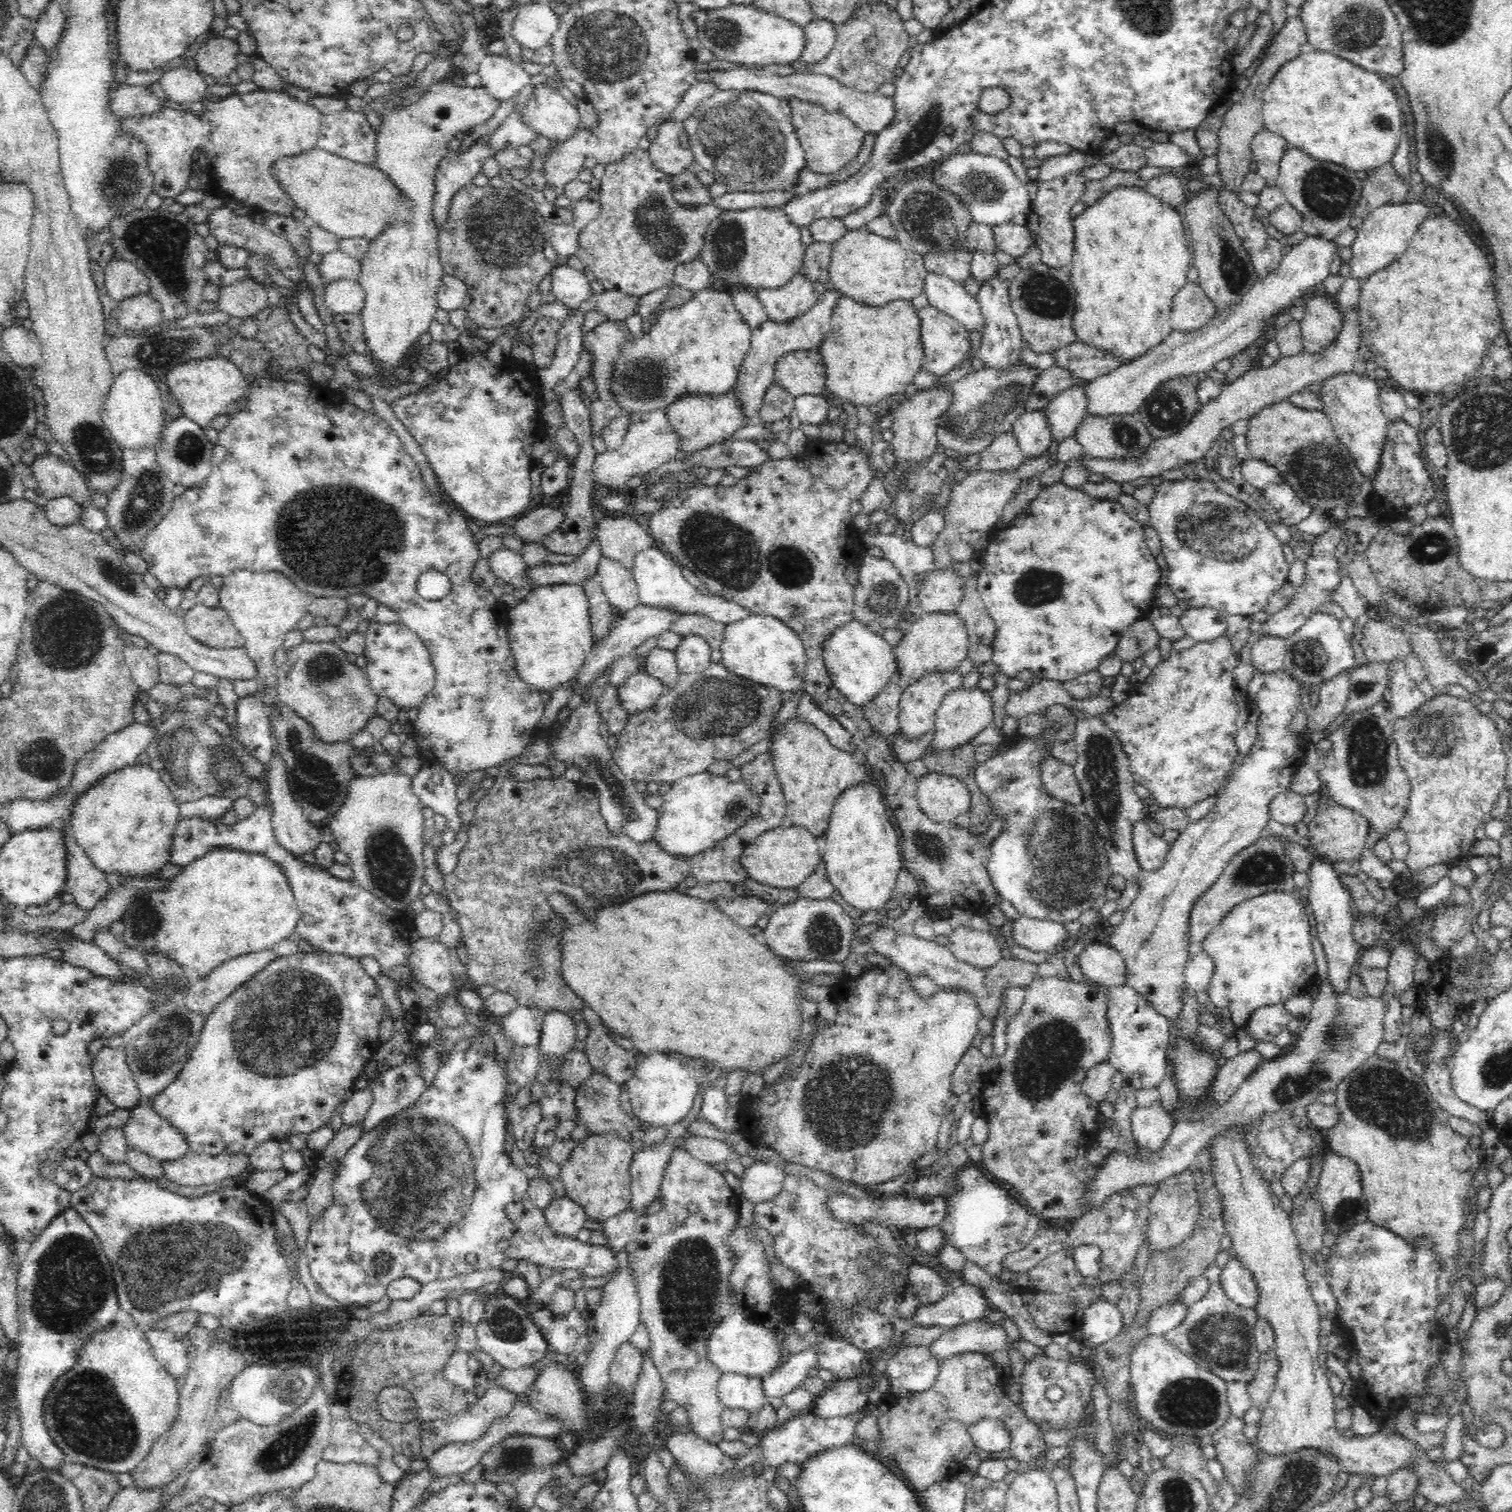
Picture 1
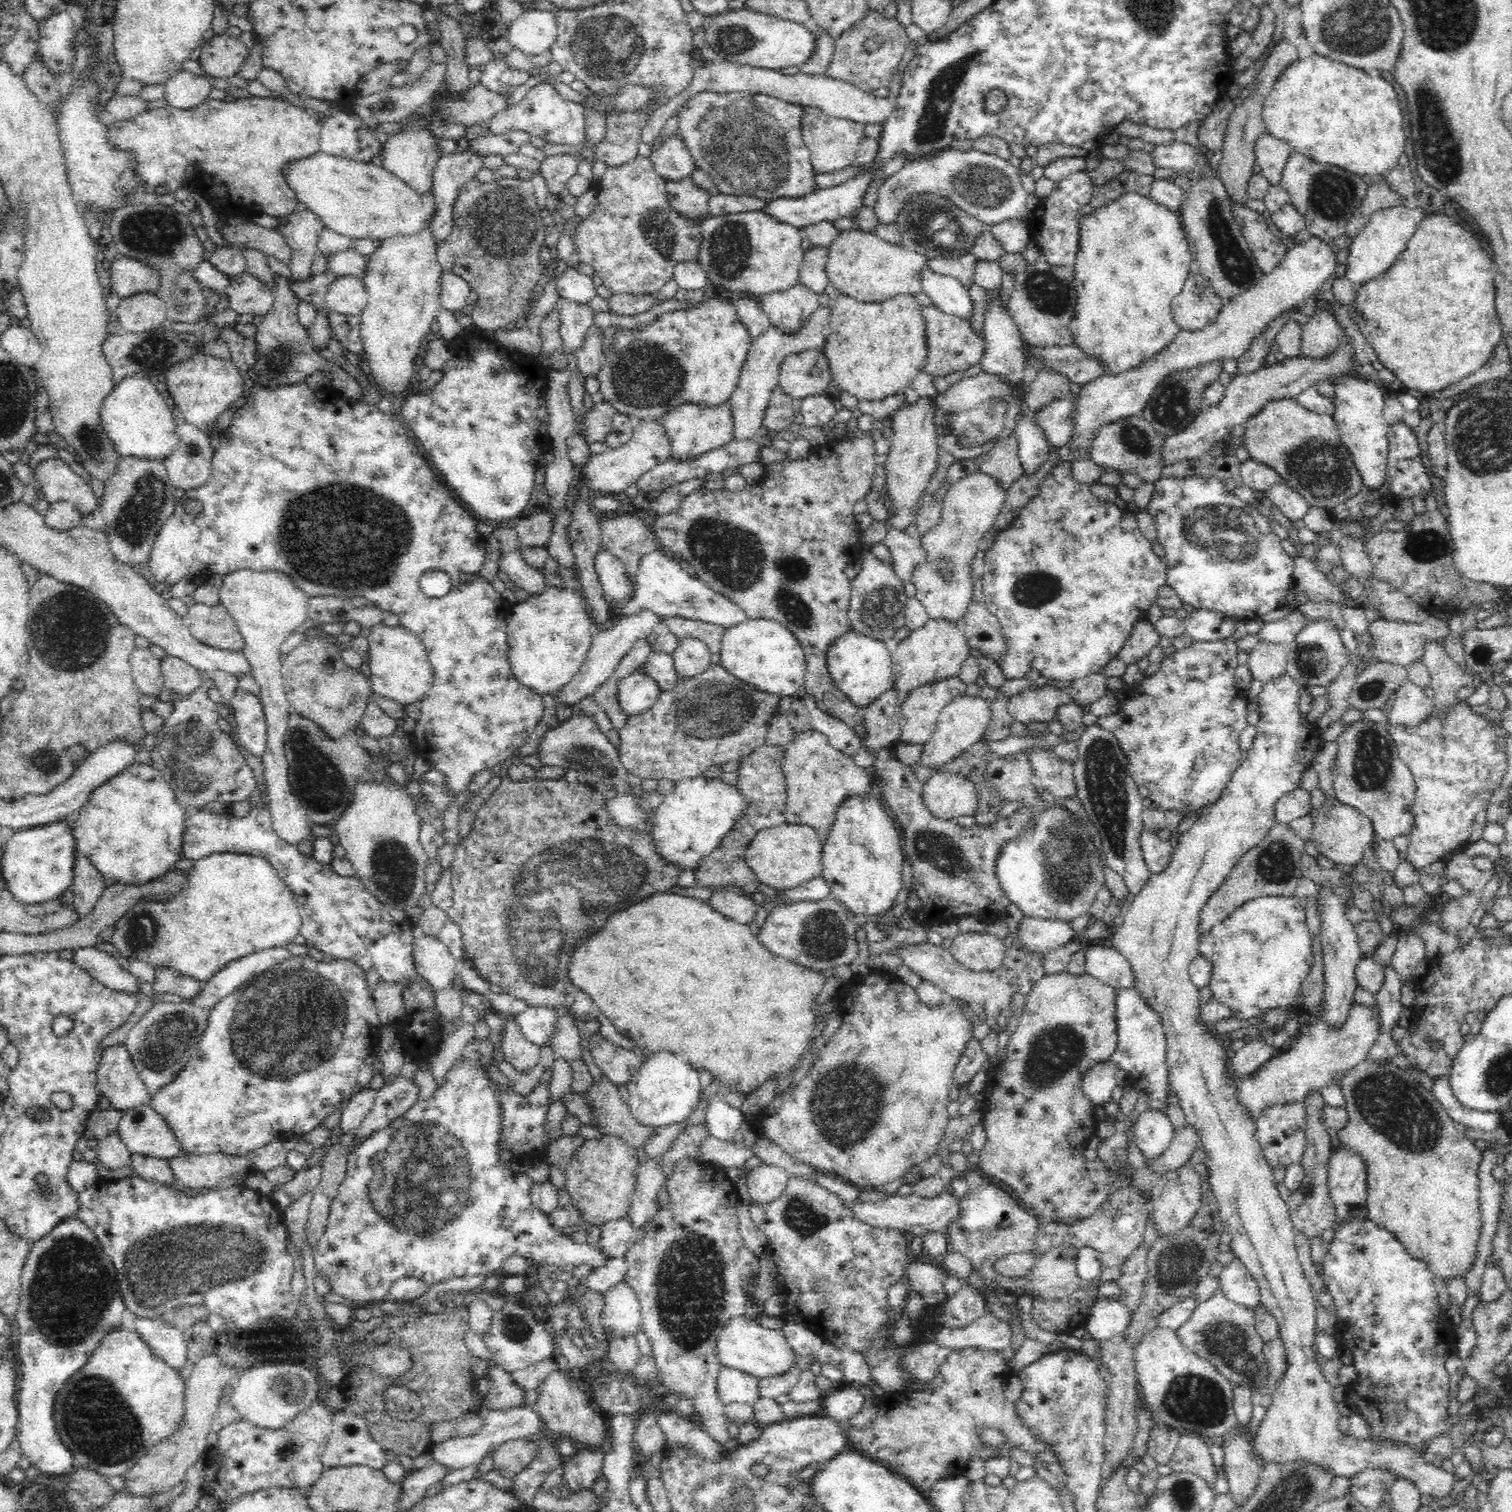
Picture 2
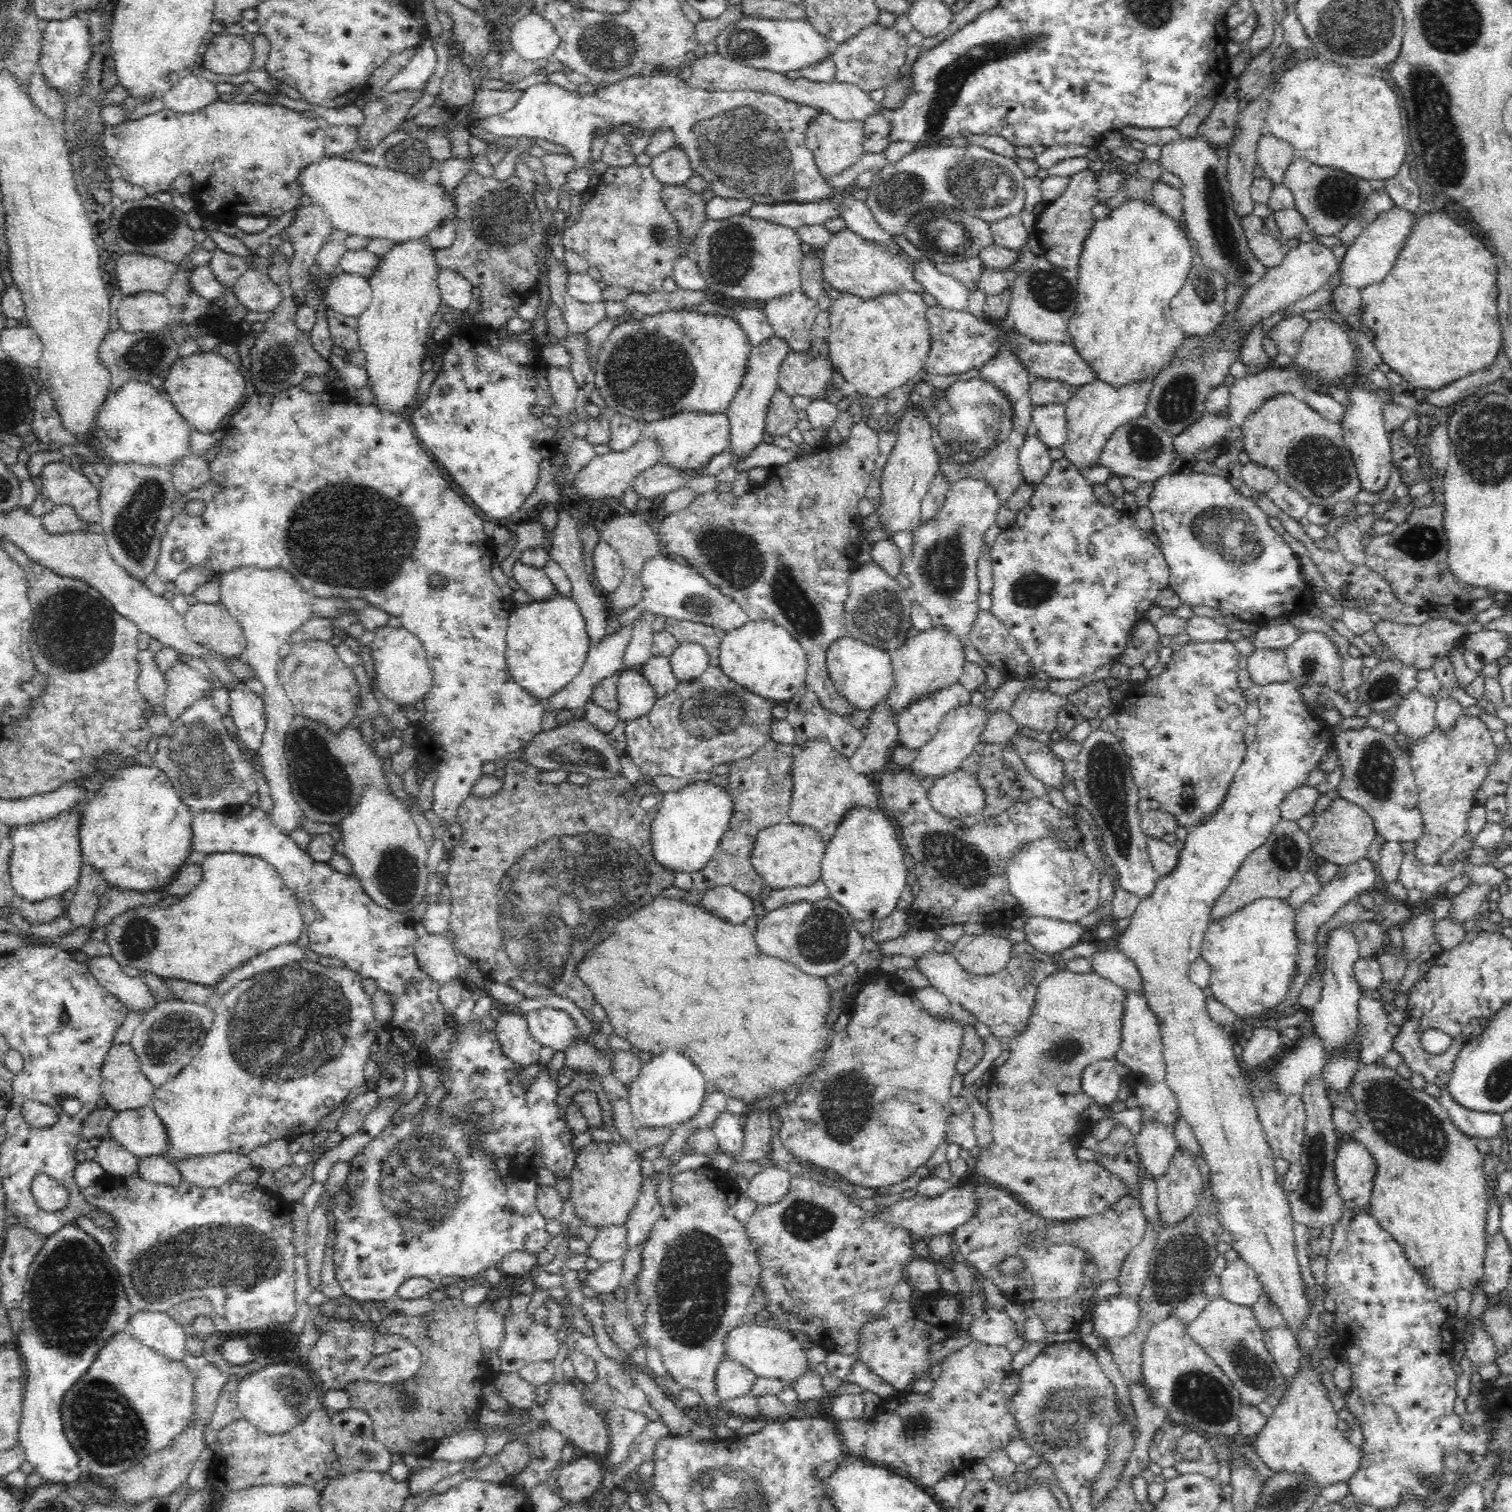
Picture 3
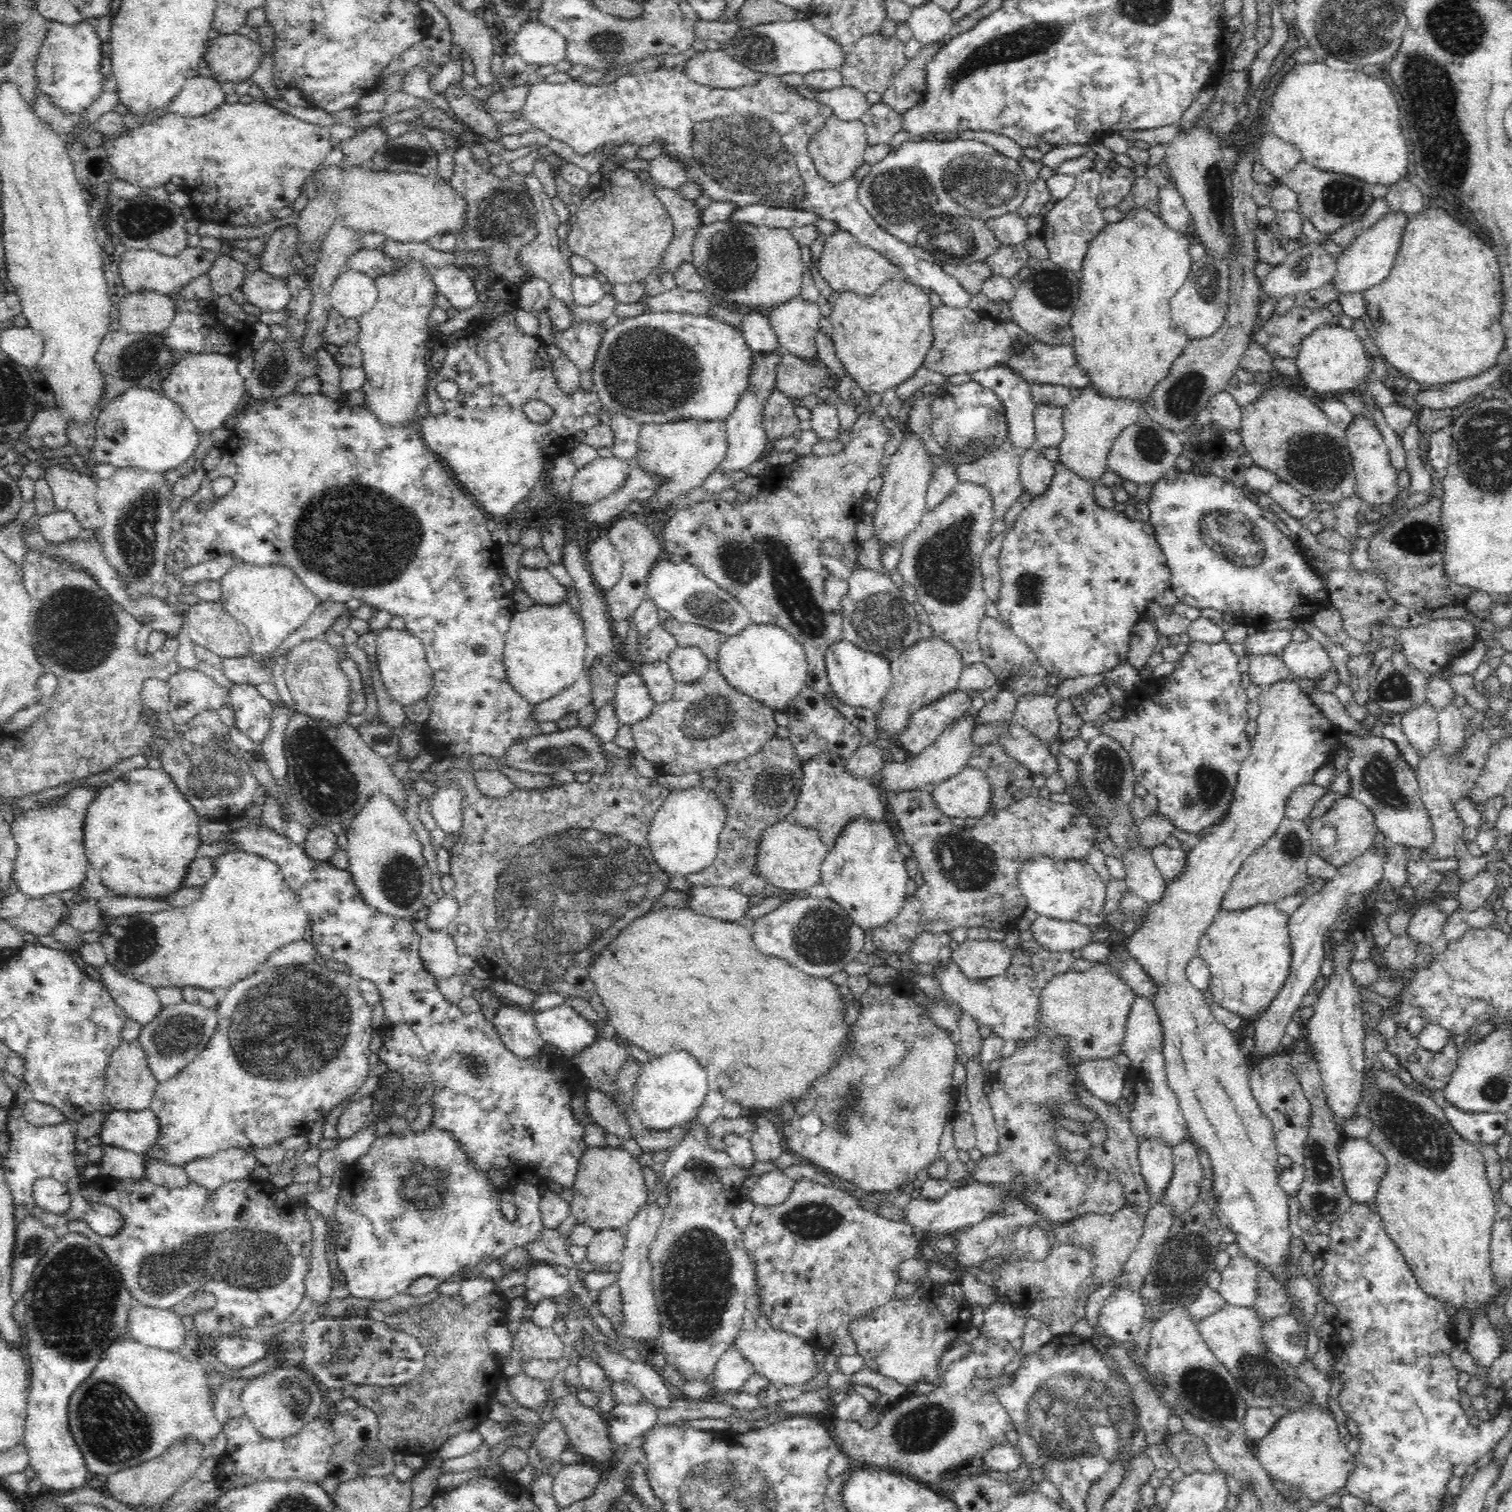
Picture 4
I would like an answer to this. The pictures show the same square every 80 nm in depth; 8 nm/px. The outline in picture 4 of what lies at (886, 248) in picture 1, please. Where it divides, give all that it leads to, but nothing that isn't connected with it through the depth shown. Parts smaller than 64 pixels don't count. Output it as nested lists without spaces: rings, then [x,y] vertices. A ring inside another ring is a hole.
[[[836,231],[827,236],[820,258],[818,270],[830,284],[832,290],[844,293],[855,292],[859,295],[873,295],[887,280],[901,275],[885,256],[859,244],[859,240],[846,231]]]

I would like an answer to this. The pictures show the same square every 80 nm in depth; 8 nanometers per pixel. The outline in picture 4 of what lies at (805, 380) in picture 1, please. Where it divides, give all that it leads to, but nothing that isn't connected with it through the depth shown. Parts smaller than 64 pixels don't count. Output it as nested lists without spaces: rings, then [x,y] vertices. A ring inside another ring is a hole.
[[[784,351],[777,364],[775,387],[791,398],[805,397],[821,390],[829,377],[824,363],[810,364]]]

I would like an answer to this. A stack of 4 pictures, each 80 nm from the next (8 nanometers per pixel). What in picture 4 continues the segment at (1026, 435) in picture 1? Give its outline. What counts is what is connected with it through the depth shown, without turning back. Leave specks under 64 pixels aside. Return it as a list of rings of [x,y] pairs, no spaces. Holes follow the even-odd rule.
[[[1034,448],[1021,455],[1020,476],[1022,491],[1032,499],[1046,495],[1053,484],[1055,465]]]

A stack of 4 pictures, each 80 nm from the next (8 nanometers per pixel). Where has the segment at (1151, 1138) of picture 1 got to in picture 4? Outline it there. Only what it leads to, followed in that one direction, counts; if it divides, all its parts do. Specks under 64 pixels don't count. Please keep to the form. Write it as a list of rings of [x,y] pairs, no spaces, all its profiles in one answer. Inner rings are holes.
[[[1146,1140],[1139,1144],[1139,1163],[1146,1191],[1161,1200],[1172,1183],[1173,1149],[1159,1140]]]

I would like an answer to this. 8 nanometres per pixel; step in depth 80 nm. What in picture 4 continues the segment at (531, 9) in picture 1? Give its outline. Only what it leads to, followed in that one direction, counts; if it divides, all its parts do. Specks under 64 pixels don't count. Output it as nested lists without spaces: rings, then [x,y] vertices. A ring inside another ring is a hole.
[[[524,20],[524,25],[516,33],[514,38],[517,54],[520,55],[528,64],[536,64],[537,66],[556,66],[560,62],[564,62],[568,58],[568,43],[566,38],[554,29],[539,24],[538,20]]]

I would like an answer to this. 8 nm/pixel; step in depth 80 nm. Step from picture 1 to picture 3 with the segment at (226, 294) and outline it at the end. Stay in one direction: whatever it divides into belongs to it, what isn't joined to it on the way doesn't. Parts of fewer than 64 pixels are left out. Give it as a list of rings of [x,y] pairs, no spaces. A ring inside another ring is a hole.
[[[249,268],[232,288],[238,302],[254,312],[273,312],[282,300],[282,287],[276,284],[267,272]]]

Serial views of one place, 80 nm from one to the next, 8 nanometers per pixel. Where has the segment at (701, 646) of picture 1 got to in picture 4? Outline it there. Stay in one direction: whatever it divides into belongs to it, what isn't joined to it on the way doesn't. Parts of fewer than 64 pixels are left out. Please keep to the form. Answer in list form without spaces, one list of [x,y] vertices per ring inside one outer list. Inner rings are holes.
[[[676,647],[667,660],[677,684],[696,682],[709,671],[708,659],[698,647]]]

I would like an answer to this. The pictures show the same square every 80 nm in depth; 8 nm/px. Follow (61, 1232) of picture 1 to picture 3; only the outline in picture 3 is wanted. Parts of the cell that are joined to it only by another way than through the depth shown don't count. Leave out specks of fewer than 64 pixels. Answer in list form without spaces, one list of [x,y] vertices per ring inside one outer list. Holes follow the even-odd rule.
[[[73,1223],[66,1224],[57,1232],[48,1235],[40,1254],[34,1258],[28,1272],[25,1292],[19,1307],[23,1320],[16,1342],[25,1363],[25,1404],[19,1432],[19,1443],[25,1449],[27,1461],[40,1474],[43,1482],[70,1487],[80,1482],[86,1474],[80,1469],[77,1450],[66,1435],[63,1422],[63,1405],[69,1391],[85,1376],[98,1358],[98,1352],[108,1340],[124,1330],[132,1312],[130,1297],[124,1289],[116,1265],[104,1252],[100,1243]]]

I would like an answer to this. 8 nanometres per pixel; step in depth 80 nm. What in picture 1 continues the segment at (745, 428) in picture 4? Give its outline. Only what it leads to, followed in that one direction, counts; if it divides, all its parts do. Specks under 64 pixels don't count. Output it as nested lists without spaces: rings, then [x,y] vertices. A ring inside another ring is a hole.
[[[826,289],[824,294],[819,296],[818,302],[806,314],[798,316],[796,320],[792,322],[768,320],[753,331],[750,350],[744,357],[736,386],[733,388],[735,399],[744,417],[744,426],[750,424],[752,418],[761,417],[760,410],[762,410],[766,392],[775,383],[778,360],[790,352],[818,349],[821,346],[825,336],[831,332],[831,318],[838,298],[840,298],[838,290]]]

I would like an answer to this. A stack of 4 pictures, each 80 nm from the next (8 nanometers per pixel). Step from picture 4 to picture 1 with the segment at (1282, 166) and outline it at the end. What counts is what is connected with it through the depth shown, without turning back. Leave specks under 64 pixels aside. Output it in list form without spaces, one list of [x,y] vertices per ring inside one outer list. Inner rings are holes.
[[[1266,128],[1258,131],[1258,135],[1254,136],[1254,140],[1252,140],[1252,152],[1257,164],[1256,172],[1266,179],[1267,185],[1277,184],[1280,162],[1282,162],[1282,156],[1286,152],[1287,143],[1286,139],[1272,134]]]

